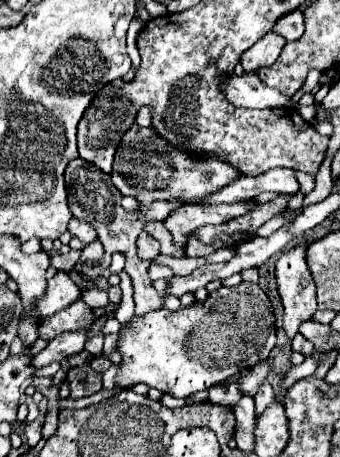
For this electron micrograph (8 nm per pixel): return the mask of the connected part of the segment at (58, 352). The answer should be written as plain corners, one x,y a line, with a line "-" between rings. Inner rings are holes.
89,328
85,330
79,330
79,332
67,332
63,336
57,336
49,342
49,346
45,350
41,350
39,354
35,354
35,360
33,364
37,368
43,368
45,364
49,362
61,362
63,358
67,356
73,356
73,354
79,354
83,350
83,342
87,338
87,332

